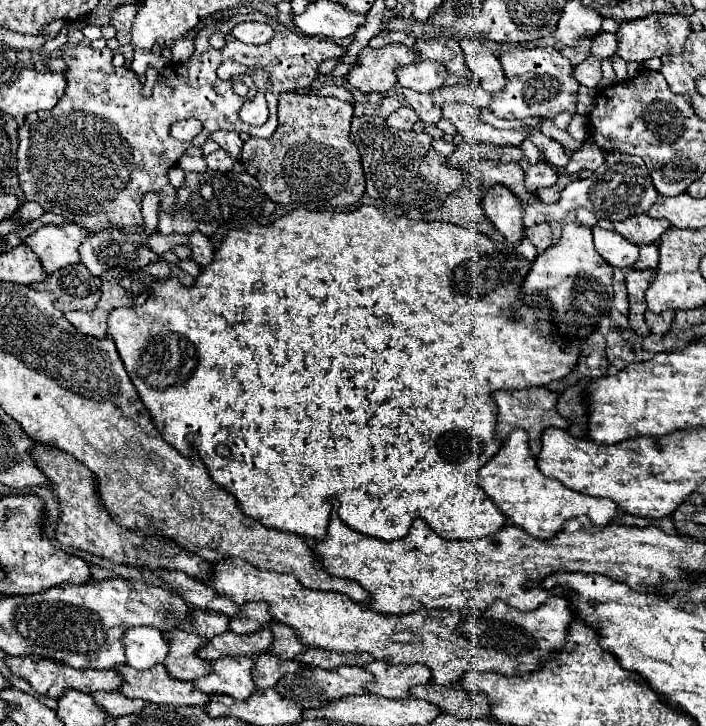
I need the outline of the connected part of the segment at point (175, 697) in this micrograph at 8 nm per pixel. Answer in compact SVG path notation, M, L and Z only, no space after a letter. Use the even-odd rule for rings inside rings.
M156 664L148 670L134 670L130 666L116 668L122 676L120 690L126 698L140 698L154 704L172 706L204 706L208 704L208 694L196 692L192 682L180 682L170 678L164 664Z

